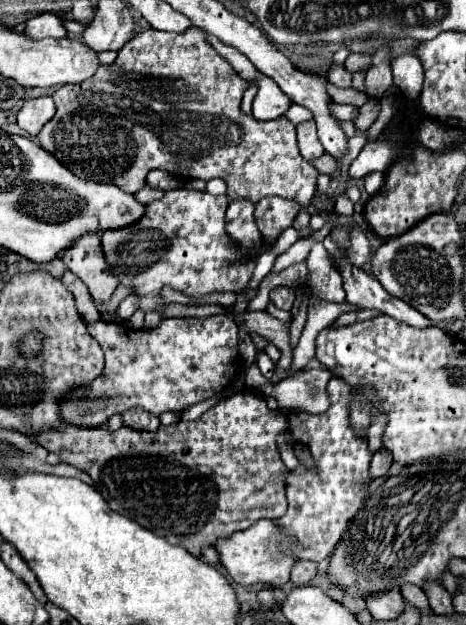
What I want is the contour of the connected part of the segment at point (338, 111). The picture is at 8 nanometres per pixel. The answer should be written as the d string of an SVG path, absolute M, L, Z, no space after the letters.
M333 103L331 113L341 121L355 121L357 115L359 115L359 109L353 107L353 105L337 105L337 103Z

